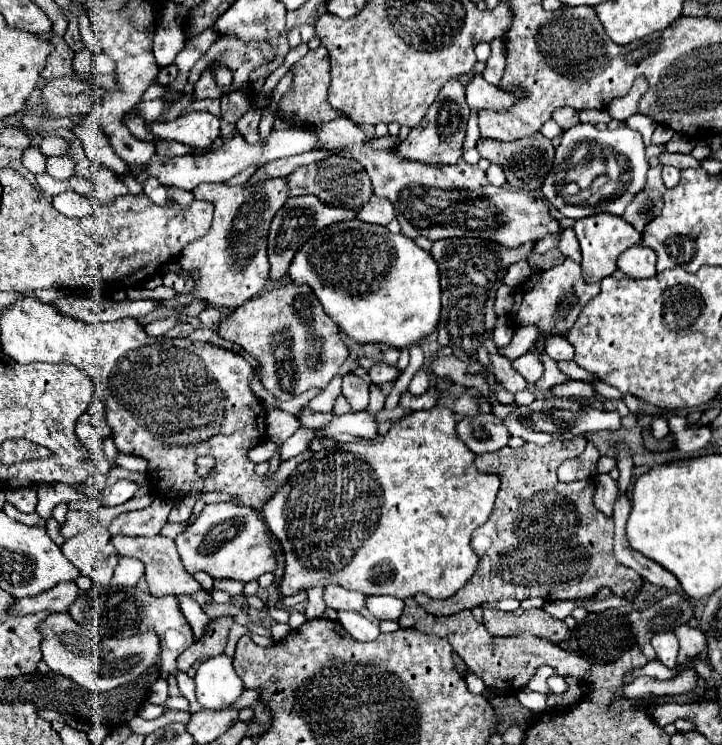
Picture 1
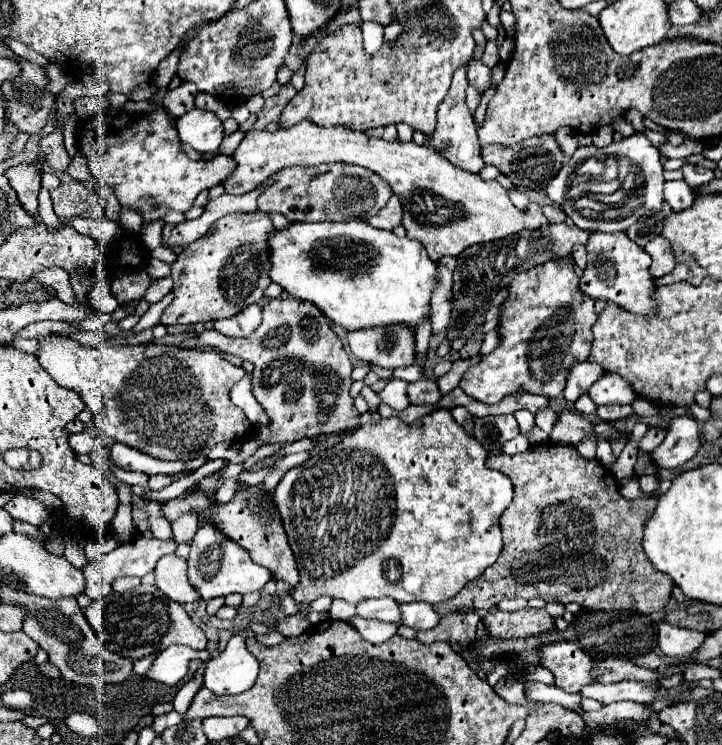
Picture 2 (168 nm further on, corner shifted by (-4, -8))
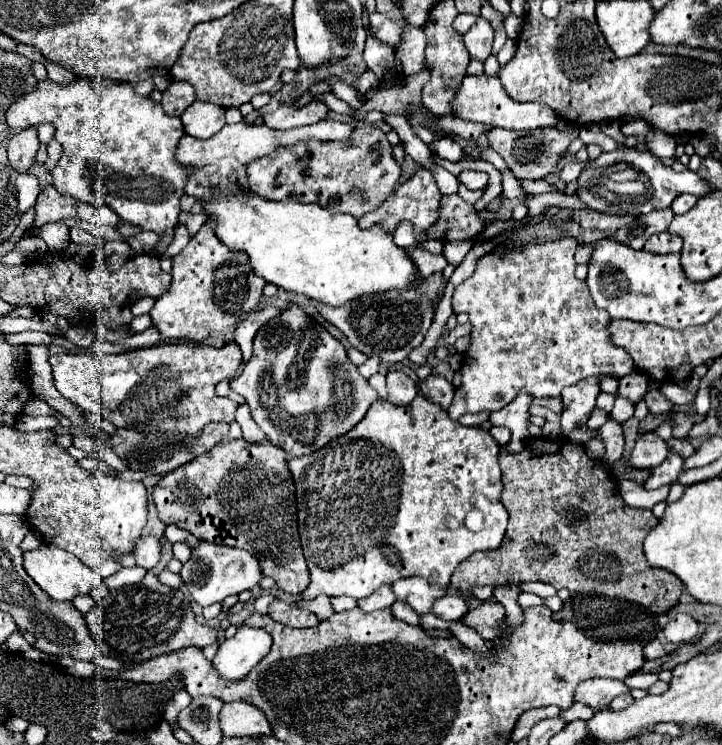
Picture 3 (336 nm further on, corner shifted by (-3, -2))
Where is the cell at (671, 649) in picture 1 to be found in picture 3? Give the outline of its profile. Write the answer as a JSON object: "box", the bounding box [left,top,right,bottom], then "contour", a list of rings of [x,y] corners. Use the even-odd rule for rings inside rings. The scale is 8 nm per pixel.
{"box":[663,613,699,643],"contour":[[[679,613],[673,619],[669,619],[667,627],[663,629],[663,635],[671,643],[689,643],[691,639],[695,639],[697,631],[699,631],[699,623],[691,615]]]}

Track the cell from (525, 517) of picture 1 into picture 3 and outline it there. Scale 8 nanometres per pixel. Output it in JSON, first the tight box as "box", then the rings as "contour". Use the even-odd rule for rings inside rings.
{"box":[451,437,683,615],"contour":[[[541,437],[531,439],[519,455],[511,455],[507,447],[501,447],[499,461],[503,471],[501,503],[509,513],[507,533],[499,549],[475,553],[471,559],[459,563],[451,575],[451,587],[467,595],[471,593],[471,587],[481,585],[501,587],[523,581],[543,581],[555,589],[565,587],[571,593],[597,593],[633,601],[657,615],[667,613],[677,605],[683,591],[681,579],[669,571],[651,567],[643,555],[643,539],[647,537],[647,529],[651,531],[651,527],[659,523],[657,517],[649,509],[633,509],[623,501],[619,487],[611,479],[603,461],[587,457],[583,445],[571,443],[567,439],[547,441]]]}

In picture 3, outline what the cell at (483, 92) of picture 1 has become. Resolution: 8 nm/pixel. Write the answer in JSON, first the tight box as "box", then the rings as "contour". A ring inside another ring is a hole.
{"box":[463,17,493,61],"contour":[[[477,17],[475,25],[463,35],[465,47],[471,53],[471,59],[485,61],[491,55],[491,41],[493,41],[493,29],[491,23],[483,17]]]}

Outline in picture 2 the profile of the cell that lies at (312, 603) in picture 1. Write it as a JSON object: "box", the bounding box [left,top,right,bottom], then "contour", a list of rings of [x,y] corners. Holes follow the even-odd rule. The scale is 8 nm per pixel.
{"box":[330,599,354,619],"contour":[[[334,599],[332,605],[330,605],[330,619],[350,619],[354,617],[354,605],[342,601],[342,599]]]}

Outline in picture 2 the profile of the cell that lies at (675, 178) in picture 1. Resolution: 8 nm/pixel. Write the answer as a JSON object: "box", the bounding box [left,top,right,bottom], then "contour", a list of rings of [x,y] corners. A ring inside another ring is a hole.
{"box":[664,179,696,211],"contour":[[[678,179],[678,181],[666,181],[664,183],[664,197],[674,211],[682,211],[682,209],[688,209],[688,205],[692,205],[696,195],[686,185],[686,181]]]}

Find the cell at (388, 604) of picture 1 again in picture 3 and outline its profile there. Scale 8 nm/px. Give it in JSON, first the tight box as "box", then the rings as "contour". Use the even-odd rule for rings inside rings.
{"box":[433,595,469,621],"contour":[[[445,595],[433,605],[433,613],[445,621],[459,621],[469,611],[469,599],[463,595]]]}

